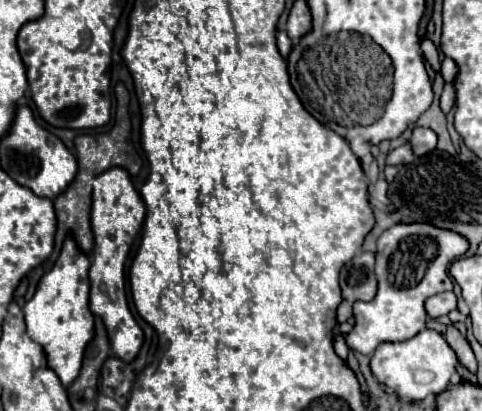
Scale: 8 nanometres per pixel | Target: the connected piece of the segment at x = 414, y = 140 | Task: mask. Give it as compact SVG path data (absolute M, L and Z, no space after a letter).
M415 127L413 129L413 135L411 135L411 147L413 147L413 153L417 157L421 155L427 155L429 151L435 151L437 147L437 133L429 127Z

